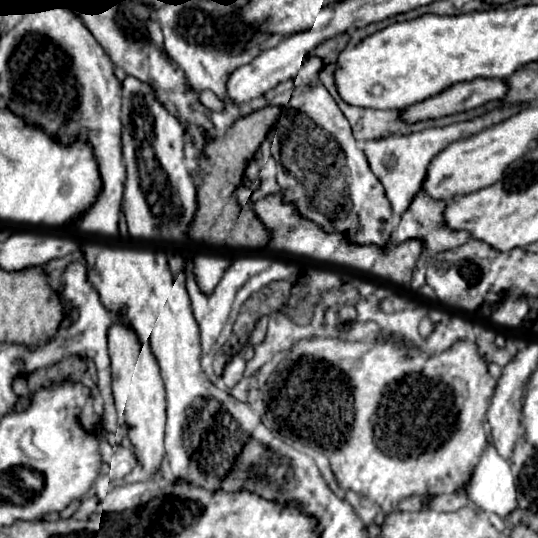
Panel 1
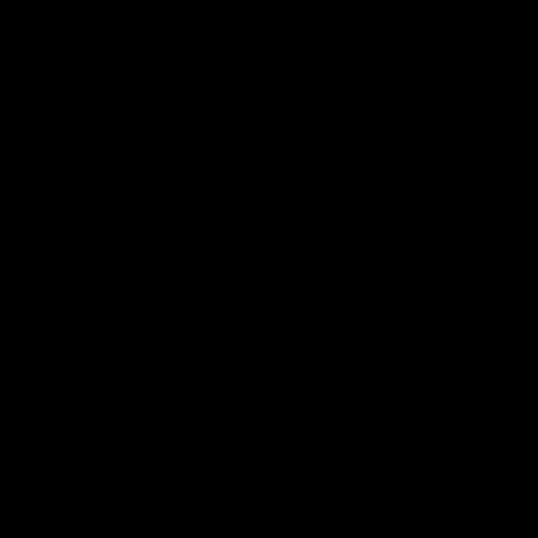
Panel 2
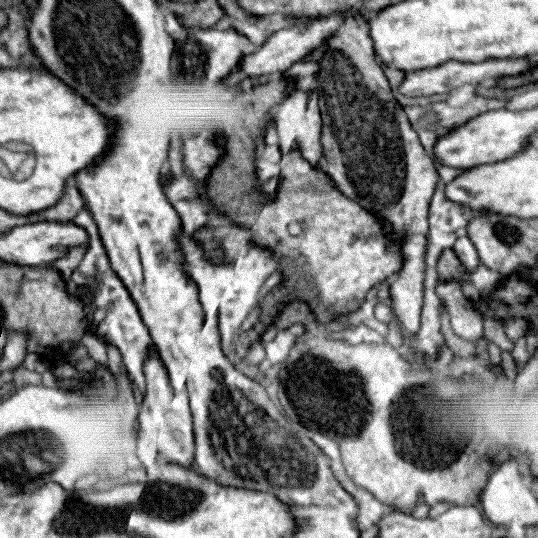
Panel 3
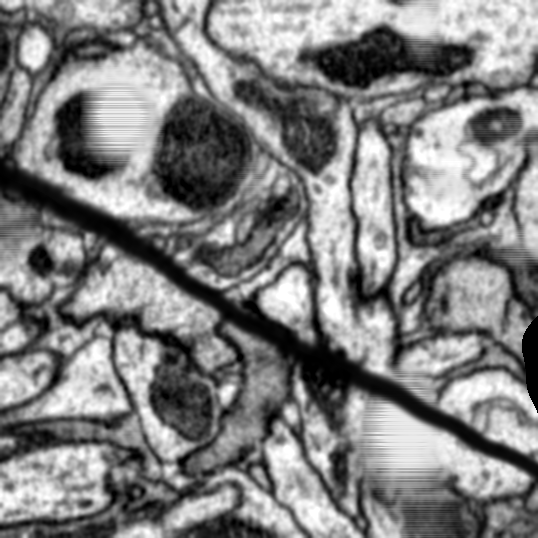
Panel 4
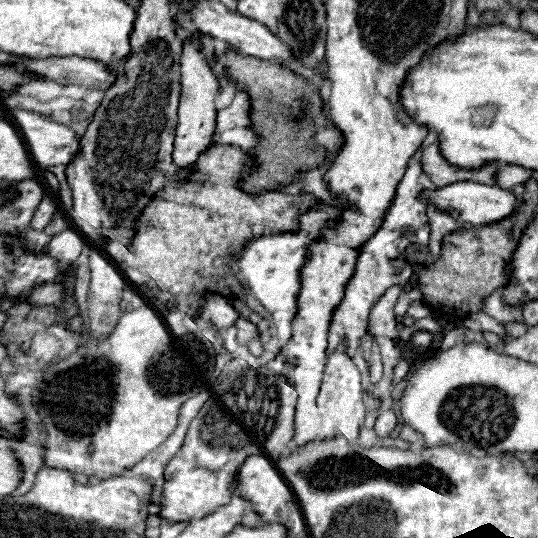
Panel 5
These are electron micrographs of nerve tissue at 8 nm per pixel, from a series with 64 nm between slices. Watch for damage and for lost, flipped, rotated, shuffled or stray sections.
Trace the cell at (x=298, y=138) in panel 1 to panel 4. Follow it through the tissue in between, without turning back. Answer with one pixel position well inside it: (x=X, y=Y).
(x=177, y=405)

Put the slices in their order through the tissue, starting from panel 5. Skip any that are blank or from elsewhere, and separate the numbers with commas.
5, 3, 1, 4

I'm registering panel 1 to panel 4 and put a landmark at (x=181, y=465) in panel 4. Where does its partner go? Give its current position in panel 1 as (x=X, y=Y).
(x=307, y=86)

